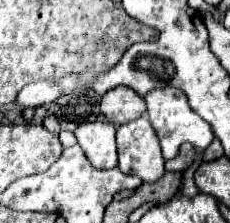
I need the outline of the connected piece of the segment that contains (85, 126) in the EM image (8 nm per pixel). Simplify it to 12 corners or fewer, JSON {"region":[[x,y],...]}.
{"region":[[81,123],[73,133],[97,169],[117,165],[115,127]]}

